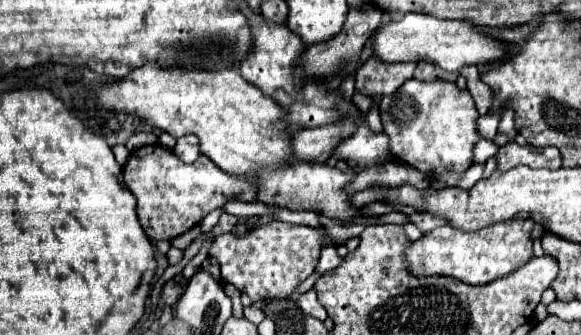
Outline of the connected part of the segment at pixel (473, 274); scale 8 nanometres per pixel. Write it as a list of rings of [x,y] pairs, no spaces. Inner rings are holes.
[[[531,218],[507,220],[470,232],[455,230],[453,226],[441,226],[413,242],[407,248],[407,260],[411,264],[411,272],[417,276],[439,274],[467,284],[489,284],[495,278],[513,274],[519,266],[533,258],[533,226],[535,222]]]

